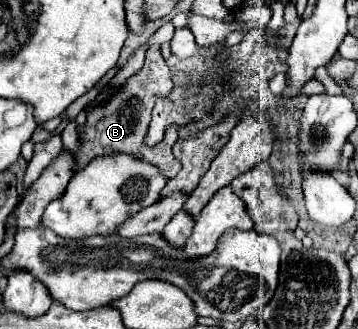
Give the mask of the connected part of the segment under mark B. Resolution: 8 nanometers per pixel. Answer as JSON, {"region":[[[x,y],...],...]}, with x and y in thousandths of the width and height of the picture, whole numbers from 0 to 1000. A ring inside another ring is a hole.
{"region":[[[419,137],[408,155],[402,204],[380,228],[369,228],[352,246],[352,258],[296,319],[246,337],[229,404],[218,410],[229,453],[201,459],[207,489],[212,489],[212,520],[240,508],[263,477],[313,471],[313,465],[358,465],[380,483],[402,483],[408,495],[436,502],[464,544],[486,538],[486,526],[497,526],[497,489],[486,489],[480,441],[497,422],[497,386],[469,392],[458,429],[441,435],[436,447],[408,447],[402,435],[402,410],[419,380],[419,350],[430,325],[430,295],[464,289],[475,271],[480,271],[480,228],[475,228],[464,185],[447,167],[447,137]]]}

